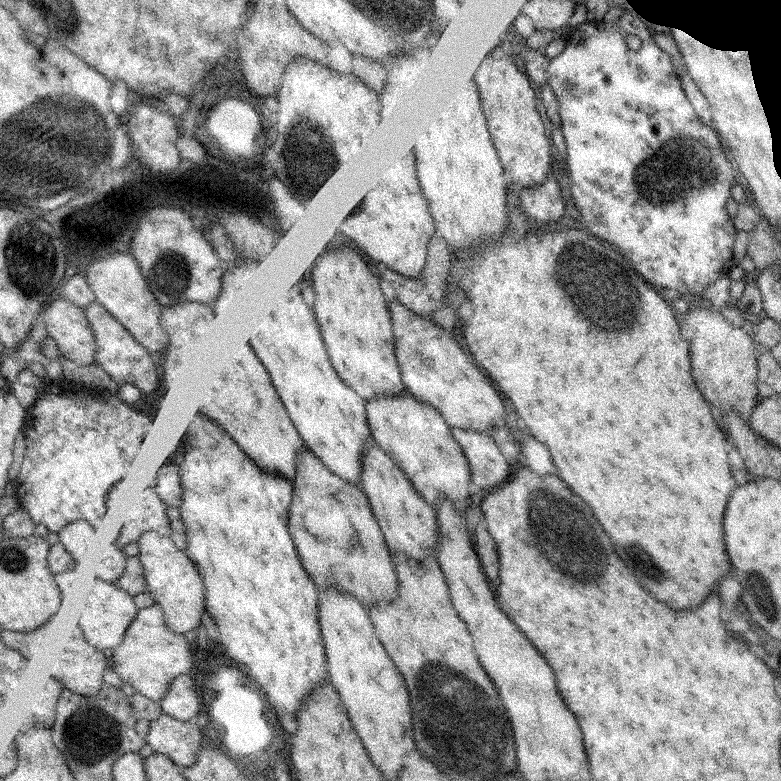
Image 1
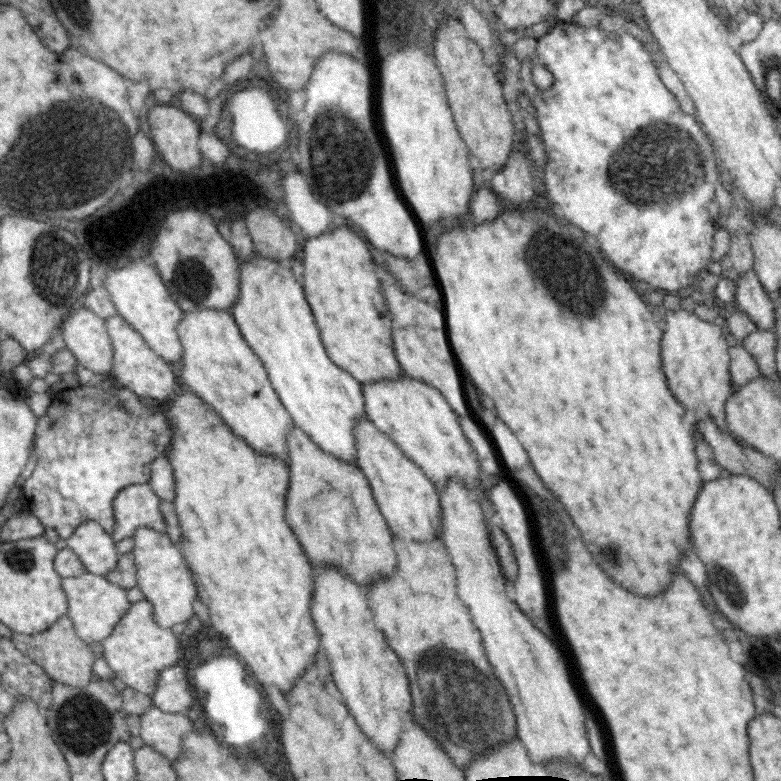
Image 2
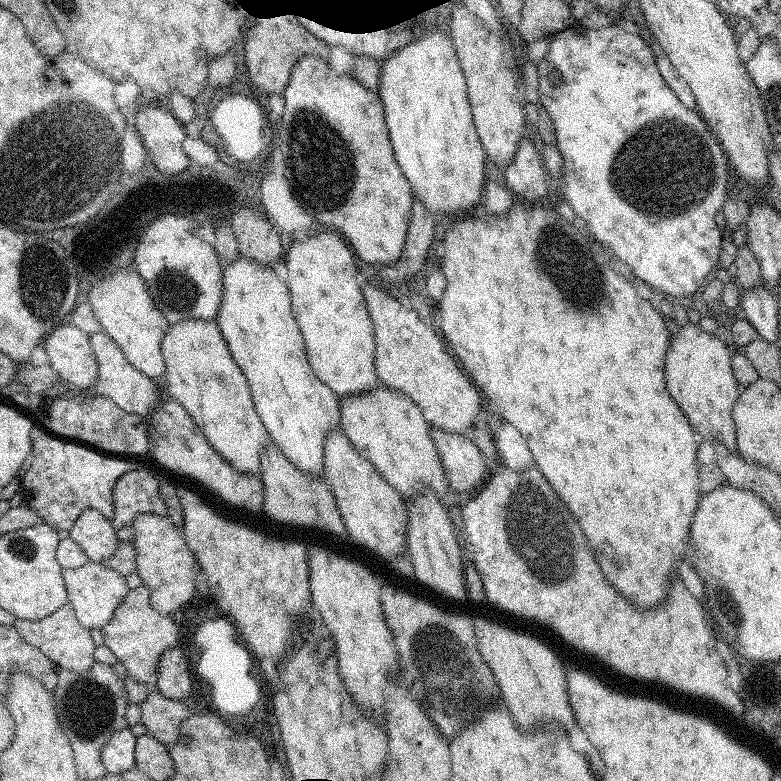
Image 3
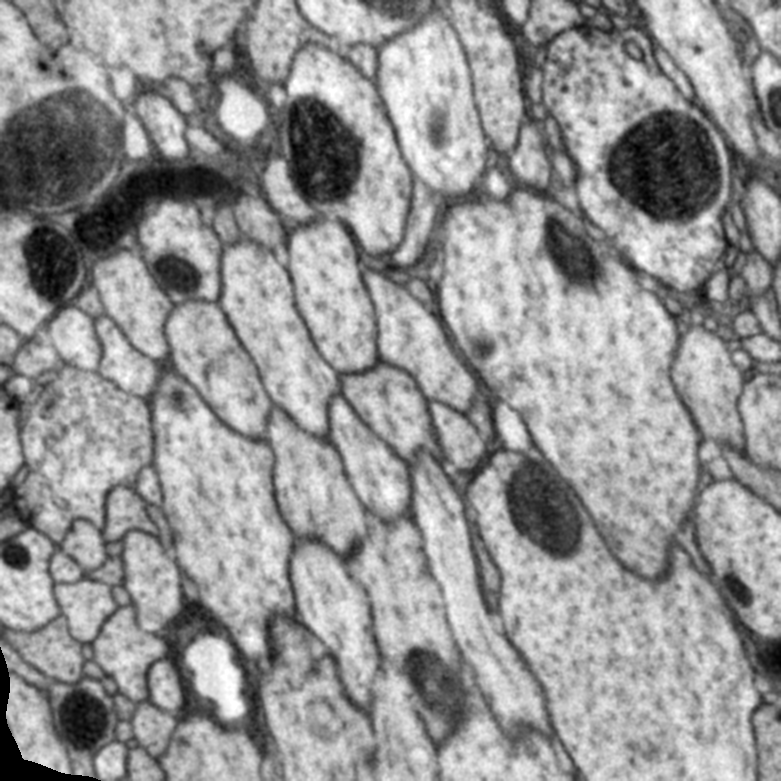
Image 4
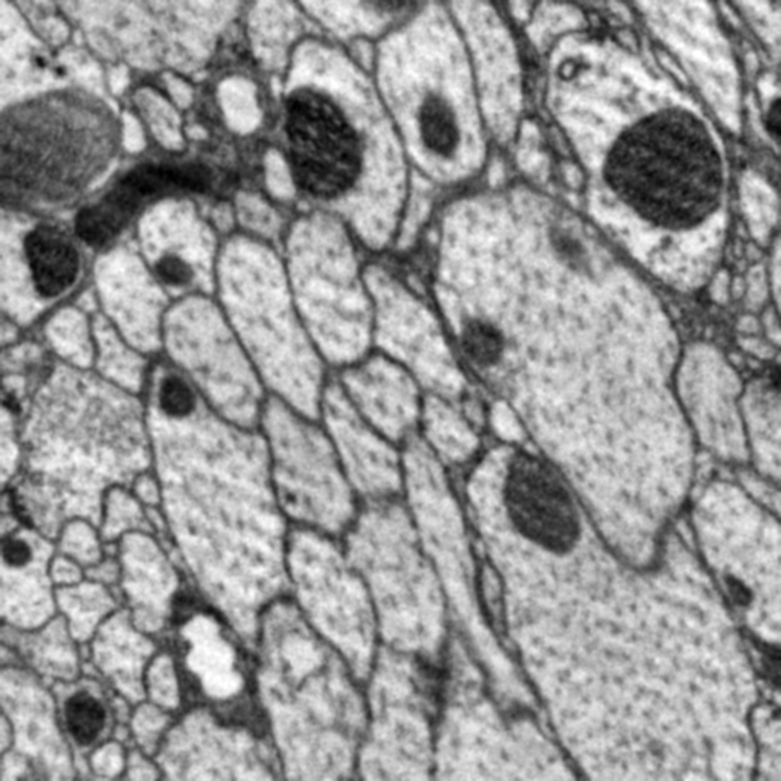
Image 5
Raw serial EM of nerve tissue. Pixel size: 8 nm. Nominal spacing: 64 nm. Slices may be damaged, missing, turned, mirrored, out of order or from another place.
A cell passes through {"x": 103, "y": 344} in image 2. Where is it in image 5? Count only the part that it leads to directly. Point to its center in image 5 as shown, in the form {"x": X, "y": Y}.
{"x": 69, "y": 332}

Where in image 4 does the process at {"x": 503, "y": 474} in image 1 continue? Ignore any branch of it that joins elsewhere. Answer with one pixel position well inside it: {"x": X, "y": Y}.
{"x": 462, "y": 444}

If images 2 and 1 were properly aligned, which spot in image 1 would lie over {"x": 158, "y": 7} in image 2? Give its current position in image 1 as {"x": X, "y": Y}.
{"x": 135, "y": 0}

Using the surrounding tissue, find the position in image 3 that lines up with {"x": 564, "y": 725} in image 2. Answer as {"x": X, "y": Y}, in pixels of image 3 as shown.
{"x": 554, "y": 705}

